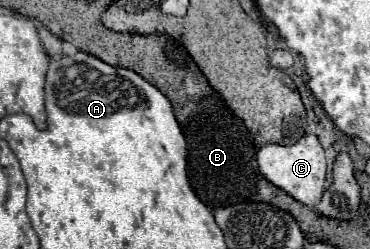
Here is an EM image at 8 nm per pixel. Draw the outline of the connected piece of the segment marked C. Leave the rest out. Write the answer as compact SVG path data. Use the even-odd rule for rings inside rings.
M314 135L302 137L300 141L296 141L290 147L284 145L264 145L258 155L258 169L260 173L274 183L276 187L280 187L282 191L286 191L290 197L294 197L296 201L308 205L308 207L316 207L322 193L324 193L324 179L326 179L326 157L324 157L324 149L318 143L318 139Z

